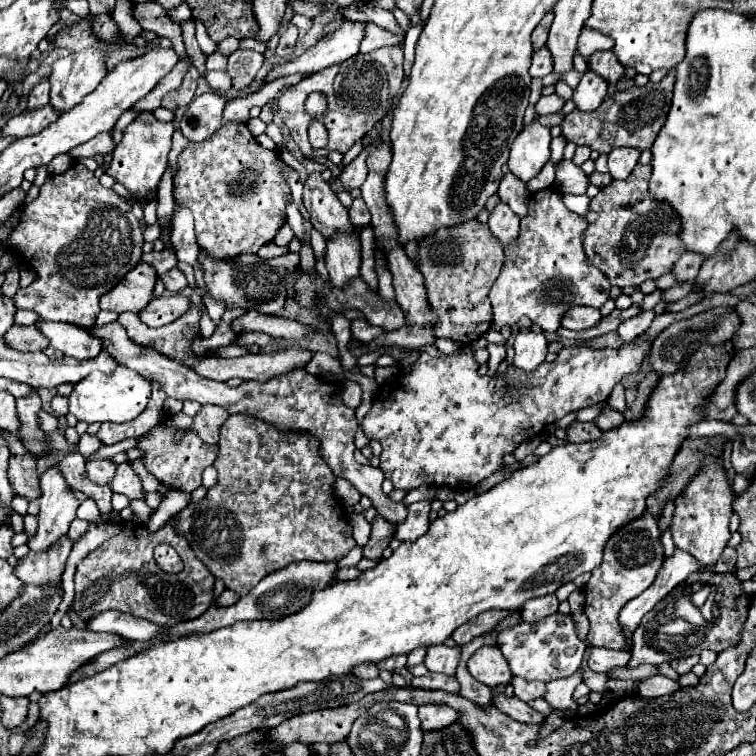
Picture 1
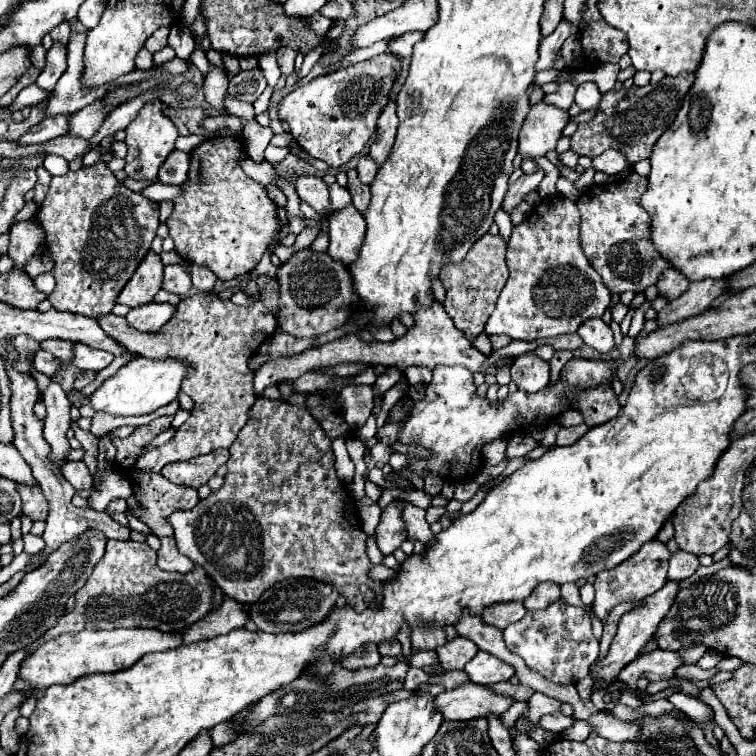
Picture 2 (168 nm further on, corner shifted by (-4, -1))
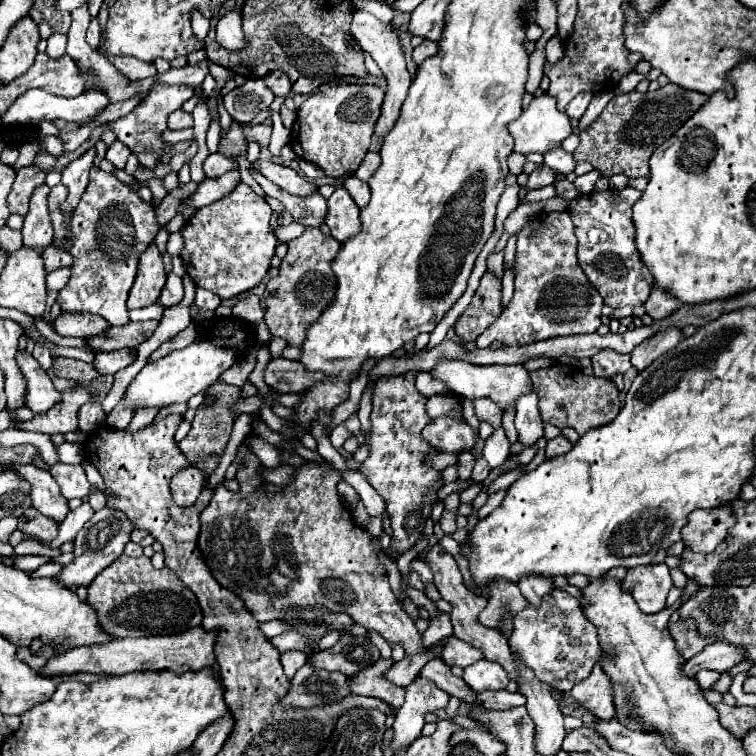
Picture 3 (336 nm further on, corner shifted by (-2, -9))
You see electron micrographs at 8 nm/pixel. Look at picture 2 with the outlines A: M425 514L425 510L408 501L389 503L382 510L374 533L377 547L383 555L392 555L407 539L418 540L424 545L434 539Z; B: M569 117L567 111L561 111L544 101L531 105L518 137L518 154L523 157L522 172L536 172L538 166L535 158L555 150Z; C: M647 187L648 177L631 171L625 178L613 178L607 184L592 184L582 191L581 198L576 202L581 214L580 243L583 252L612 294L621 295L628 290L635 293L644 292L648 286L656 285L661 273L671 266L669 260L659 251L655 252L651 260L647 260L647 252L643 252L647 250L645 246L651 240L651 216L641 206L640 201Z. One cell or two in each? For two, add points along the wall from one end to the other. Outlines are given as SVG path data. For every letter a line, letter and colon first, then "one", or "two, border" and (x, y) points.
A: two, border (403, 502), (400, 518), (408, 538)
B: one
C: one

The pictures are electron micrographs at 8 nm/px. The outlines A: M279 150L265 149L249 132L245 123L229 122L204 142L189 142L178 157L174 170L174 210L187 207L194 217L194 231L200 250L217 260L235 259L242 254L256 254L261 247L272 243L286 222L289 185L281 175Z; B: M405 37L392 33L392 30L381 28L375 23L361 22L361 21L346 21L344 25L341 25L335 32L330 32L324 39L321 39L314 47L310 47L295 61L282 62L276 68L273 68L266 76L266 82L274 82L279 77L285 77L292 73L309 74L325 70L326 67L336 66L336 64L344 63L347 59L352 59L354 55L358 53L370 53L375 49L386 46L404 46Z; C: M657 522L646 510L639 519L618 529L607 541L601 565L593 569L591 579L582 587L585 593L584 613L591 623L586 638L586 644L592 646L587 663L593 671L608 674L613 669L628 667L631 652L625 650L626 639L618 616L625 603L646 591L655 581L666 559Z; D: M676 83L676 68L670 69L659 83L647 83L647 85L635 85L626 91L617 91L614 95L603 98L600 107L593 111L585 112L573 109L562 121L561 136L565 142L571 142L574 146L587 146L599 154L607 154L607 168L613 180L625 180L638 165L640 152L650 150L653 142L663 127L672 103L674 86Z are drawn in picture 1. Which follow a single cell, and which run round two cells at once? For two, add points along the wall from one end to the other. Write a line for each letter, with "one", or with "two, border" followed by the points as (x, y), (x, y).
A: one
B: two, border (366, 22), (364, 37), (359, 46), (360, 51)
C: two, border (592, 647), (599, 646), (624, 650)
D: two, border (639, 152), (636, 149), (625, 146), (613, 147), (608, 154)

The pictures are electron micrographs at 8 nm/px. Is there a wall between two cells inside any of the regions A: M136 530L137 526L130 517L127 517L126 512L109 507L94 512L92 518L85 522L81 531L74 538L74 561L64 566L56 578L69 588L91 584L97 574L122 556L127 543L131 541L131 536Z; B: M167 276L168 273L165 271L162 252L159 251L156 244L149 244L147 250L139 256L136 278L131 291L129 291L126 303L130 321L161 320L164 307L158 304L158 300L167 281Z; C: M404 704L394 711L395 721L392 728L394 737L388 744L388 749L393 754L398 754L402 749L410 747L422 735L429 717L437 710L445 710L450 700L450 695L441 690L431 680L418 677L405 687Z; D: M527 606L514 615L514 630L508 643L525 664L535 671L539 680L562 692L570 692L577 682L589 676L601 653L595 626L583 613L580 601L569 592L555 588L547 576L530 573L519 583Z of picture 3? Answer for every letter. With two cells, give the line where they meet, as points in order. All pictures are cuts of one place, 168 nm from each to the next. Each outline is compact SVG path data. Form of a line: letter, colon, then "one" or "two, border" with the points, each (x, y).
A: one
B: two, border (157, 303), (150, 303), (129, 311)
C: one
D: two, border (554, 588), (546, 593), (537, 604), (528, 603)

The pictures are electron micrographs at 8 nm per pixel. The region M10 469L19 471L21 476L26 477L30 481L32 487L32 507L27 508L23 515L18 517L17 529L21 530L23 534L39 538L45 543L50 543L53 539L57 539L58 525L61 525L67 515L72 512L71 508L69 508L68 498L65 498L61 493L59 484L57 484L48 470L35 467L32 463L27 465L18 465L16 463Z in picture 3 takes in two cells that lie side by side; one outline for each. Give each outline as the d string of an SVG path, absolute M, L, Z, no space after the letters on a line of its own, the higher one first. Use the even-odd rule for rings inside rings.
M30 463L27 465L12 465L10 469L19 471L21 476L30 481L32 490L32 507L36 508L43 514L53 519L57 525L65 521L71 508L69 508L68 498L61 493L61 487L48 470L35 467Z
M34 507L27 508L23 515L18 517L17 529L21 530L23 534L39 538L45 543L52 542L58 536L58 525L56 522L48 516L43 516Z

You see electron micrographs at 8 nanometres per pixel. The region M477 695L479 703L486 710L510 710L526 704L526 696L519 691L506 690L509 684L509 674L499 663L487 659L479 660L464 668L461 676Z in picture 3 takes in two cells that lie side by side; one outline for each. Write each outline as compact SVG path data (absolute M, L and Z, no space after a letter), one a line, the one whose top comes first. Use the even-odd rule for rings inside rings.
M487 659L479 660L464 668L461 677L475 693L504 690L510 680L509 674L501 664Z
M509 690L486 691L476 693L479 703L482 704L486 710L502 711L510 710L518 706L526 704L526 696L520 694L519 691L510 692Z

